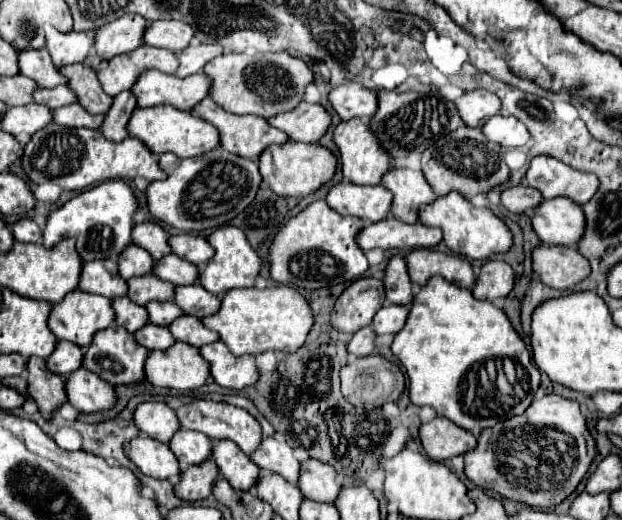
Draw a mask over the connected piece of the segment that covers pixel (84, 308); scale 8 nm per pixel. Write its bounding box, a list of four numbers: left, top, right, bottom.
[49,290,115,348]

